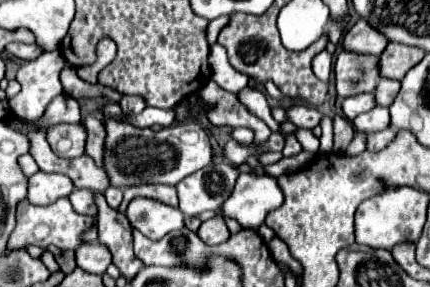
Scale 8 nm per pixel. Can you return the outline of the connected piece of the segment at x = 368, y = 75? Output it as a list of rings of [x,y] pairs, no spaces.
[[[341,51],[335,59],[335,91],[337,97],[353,97],[371,93],[379,77],[379,59],[373,55],[357,55]]]

